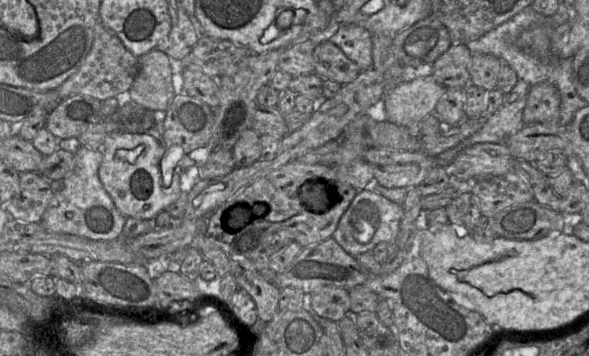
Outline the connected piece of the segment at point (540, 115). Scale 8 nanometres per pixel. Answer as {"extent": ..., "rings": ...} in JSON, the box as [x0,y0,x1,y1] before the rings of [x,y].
{"extent":[523,82,560,124],"rings":[[[542,82],[533,85],[523,111],[524,124],[558,123],[560,102],[560,94],[553,84]]]}

